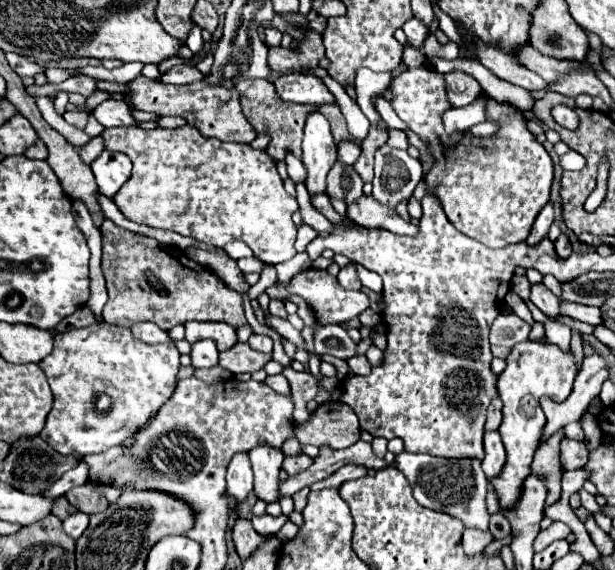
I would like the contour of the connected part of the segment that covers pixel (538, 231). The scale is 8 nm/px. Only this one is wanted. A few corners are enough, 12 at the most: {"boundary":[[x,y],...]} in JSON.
{"boundary":[[548,203],[536,217],[526,243],[540,243],[554,221],[554,207]]}

